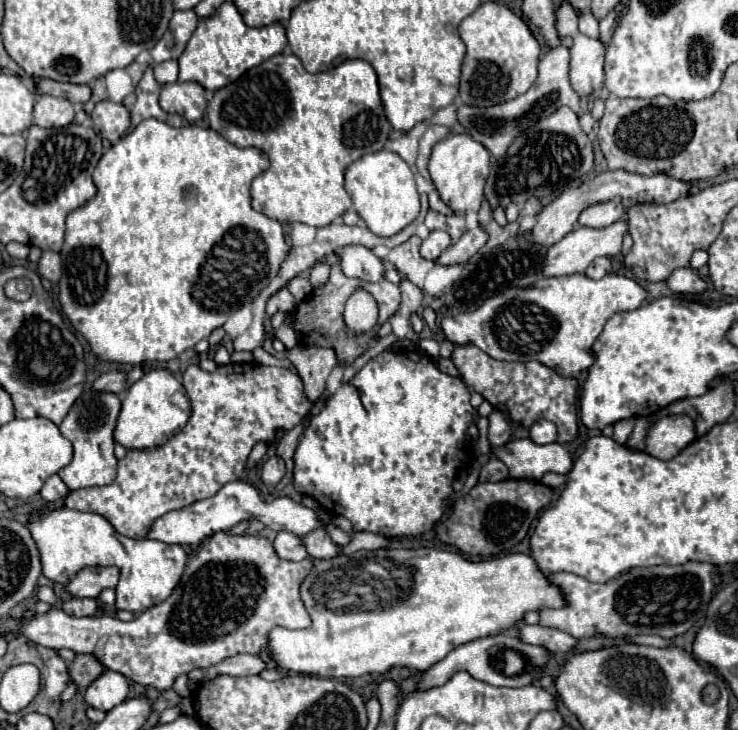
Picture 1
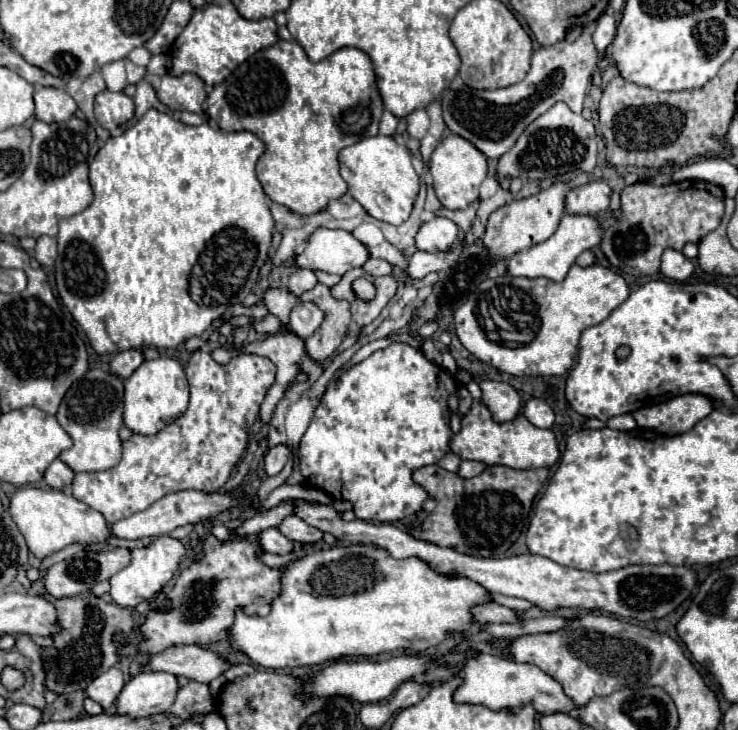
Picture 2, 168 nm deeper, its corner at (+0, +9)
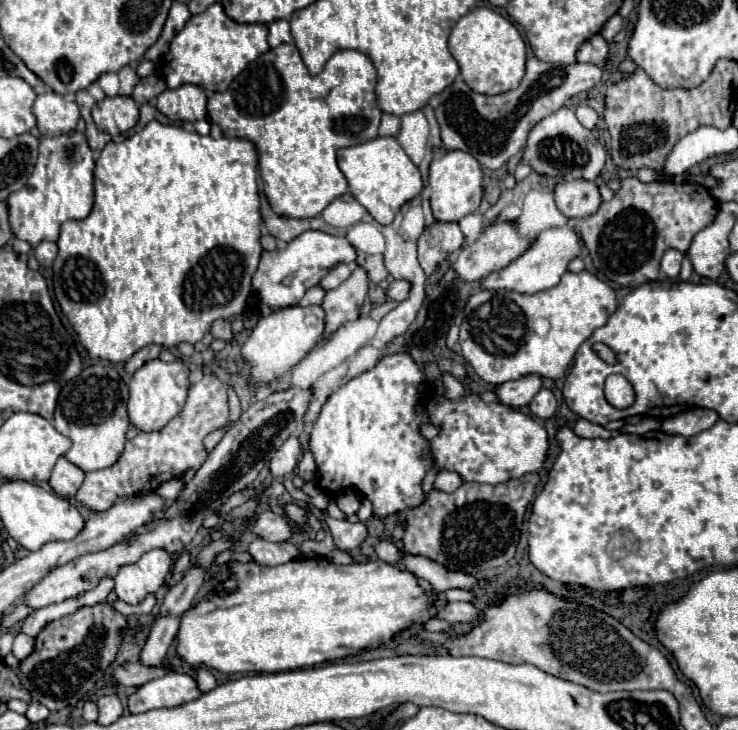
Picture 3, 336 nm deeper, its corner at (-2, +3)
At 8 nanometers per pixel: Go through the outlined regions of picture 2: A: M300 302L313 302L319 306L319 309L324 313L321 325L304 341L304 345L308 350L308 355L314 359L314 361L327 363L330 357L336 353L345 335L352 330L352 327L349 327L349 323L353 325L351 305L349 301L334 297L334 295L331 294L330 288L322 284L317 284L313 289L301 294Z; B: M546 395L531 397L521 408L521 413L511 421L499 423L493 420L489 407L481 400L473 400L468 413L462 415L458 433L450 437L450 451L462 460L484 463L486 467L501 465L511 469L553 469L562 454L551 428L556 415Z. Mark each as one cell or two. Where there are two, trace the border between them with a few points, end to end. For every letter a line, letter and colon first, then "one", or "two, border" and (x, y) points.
A: one
B: two, border (521, 413), (536, 426), (550, 428)

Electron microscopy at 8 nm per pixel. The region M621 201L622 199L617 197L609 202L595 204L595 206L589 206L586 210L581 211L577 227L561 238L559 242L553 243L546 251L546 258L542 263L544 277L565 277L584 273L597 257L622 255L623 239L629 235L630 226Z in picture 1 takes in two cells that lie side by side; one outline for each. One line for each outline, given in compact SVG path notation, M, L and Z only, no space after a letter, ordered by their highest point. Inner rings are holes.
M617 197L609 202L589 206L586 210L581 211L578 225L588 228L606 228L606 226L611 226L614 222L626 218L626 210L621 201L622 199Z
M627 218L614 222L606 228L588 228L577 225L574 230L561 238L559 242L553 243L546 251L546 258L543 259L542 263L542 274L544 277L565 277L571 274L584 273L597 257L622 255L623 239L629 235L629 229Z

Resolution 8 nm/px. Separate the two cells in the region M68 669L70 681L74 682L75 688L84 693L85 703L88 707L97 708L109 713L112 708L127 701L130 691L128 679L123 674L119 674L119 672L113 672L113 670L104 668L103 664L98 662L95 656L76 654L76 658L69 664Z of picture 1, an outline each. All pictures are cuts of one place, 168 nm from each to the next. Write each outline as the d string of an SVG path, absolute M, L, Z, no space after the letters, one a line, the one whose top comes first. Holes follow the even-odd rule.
M76 654L76 658L69 664L70 681L74 682L75 688L83 692L92 685L100 674L104 673L104 667L97 658L88 654Z
M105 668L104 673L84 689L83 693L88 707L109 713L112 708L127 701L129 691L130 683L123 674Z

